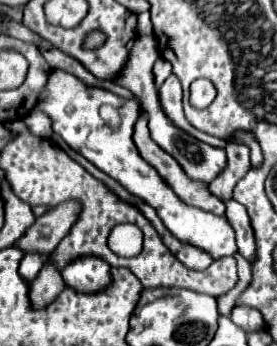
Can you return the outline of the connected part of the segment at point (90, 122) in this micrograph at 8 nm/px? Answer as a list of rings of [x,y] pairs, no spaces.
[[[53,69],[45,85],[45,91],[41,91],[41,99],[37,101],[35,109],[49,115],[53,133],[57,133],[73,151],[77,151],[87,161],[91,161],[97,169],[101,169],[103,173],[119,181],[127,191],[145,199],[147,205],[155,207],[165,227],[179,241],[199,247],[201,251],[209,253],[213,259],[221,259],[237,253],[235,231],[229,225],[229,221],[225,217],[217,217],[197,207],[189,207],[181,203],[181,199],[177,199],[173,189],[137,153],[137,147],[131,139],[133,125],[139,117],[139,103],[135,99],[123,99],[103,87],[85,85],[81,79],[77,79],[67,71]]]

